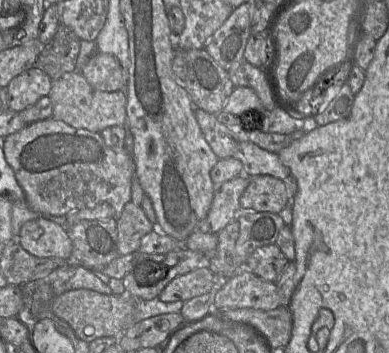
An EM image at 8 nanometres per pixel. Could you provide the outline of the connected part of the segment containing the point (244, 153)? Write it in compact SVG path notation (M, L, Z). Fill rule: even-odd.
M243 140L238 144L232 154L243 164L243 174L247 176L271 175L281 180L291 173L279 159L278 153L273 153L260 148L249 140Z

